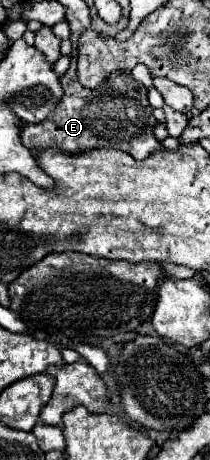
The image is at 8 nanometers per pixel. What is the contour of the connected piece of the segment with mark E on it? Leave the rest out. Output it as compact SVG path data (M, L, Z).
M70 54L70 68L60 78L64 96L52 116L40 124L20 122L20 140L28 150L40 148L62 148L64 152L84 152L92 148L118 148L128 152L136 160L144 160L152 152L160 150L160 142L154 138L152 128L156 118L152 116L152 106L146 96L146 86L136 82L130 74L112 76L102 88L88 90L80 86L76 78L76 54Z

